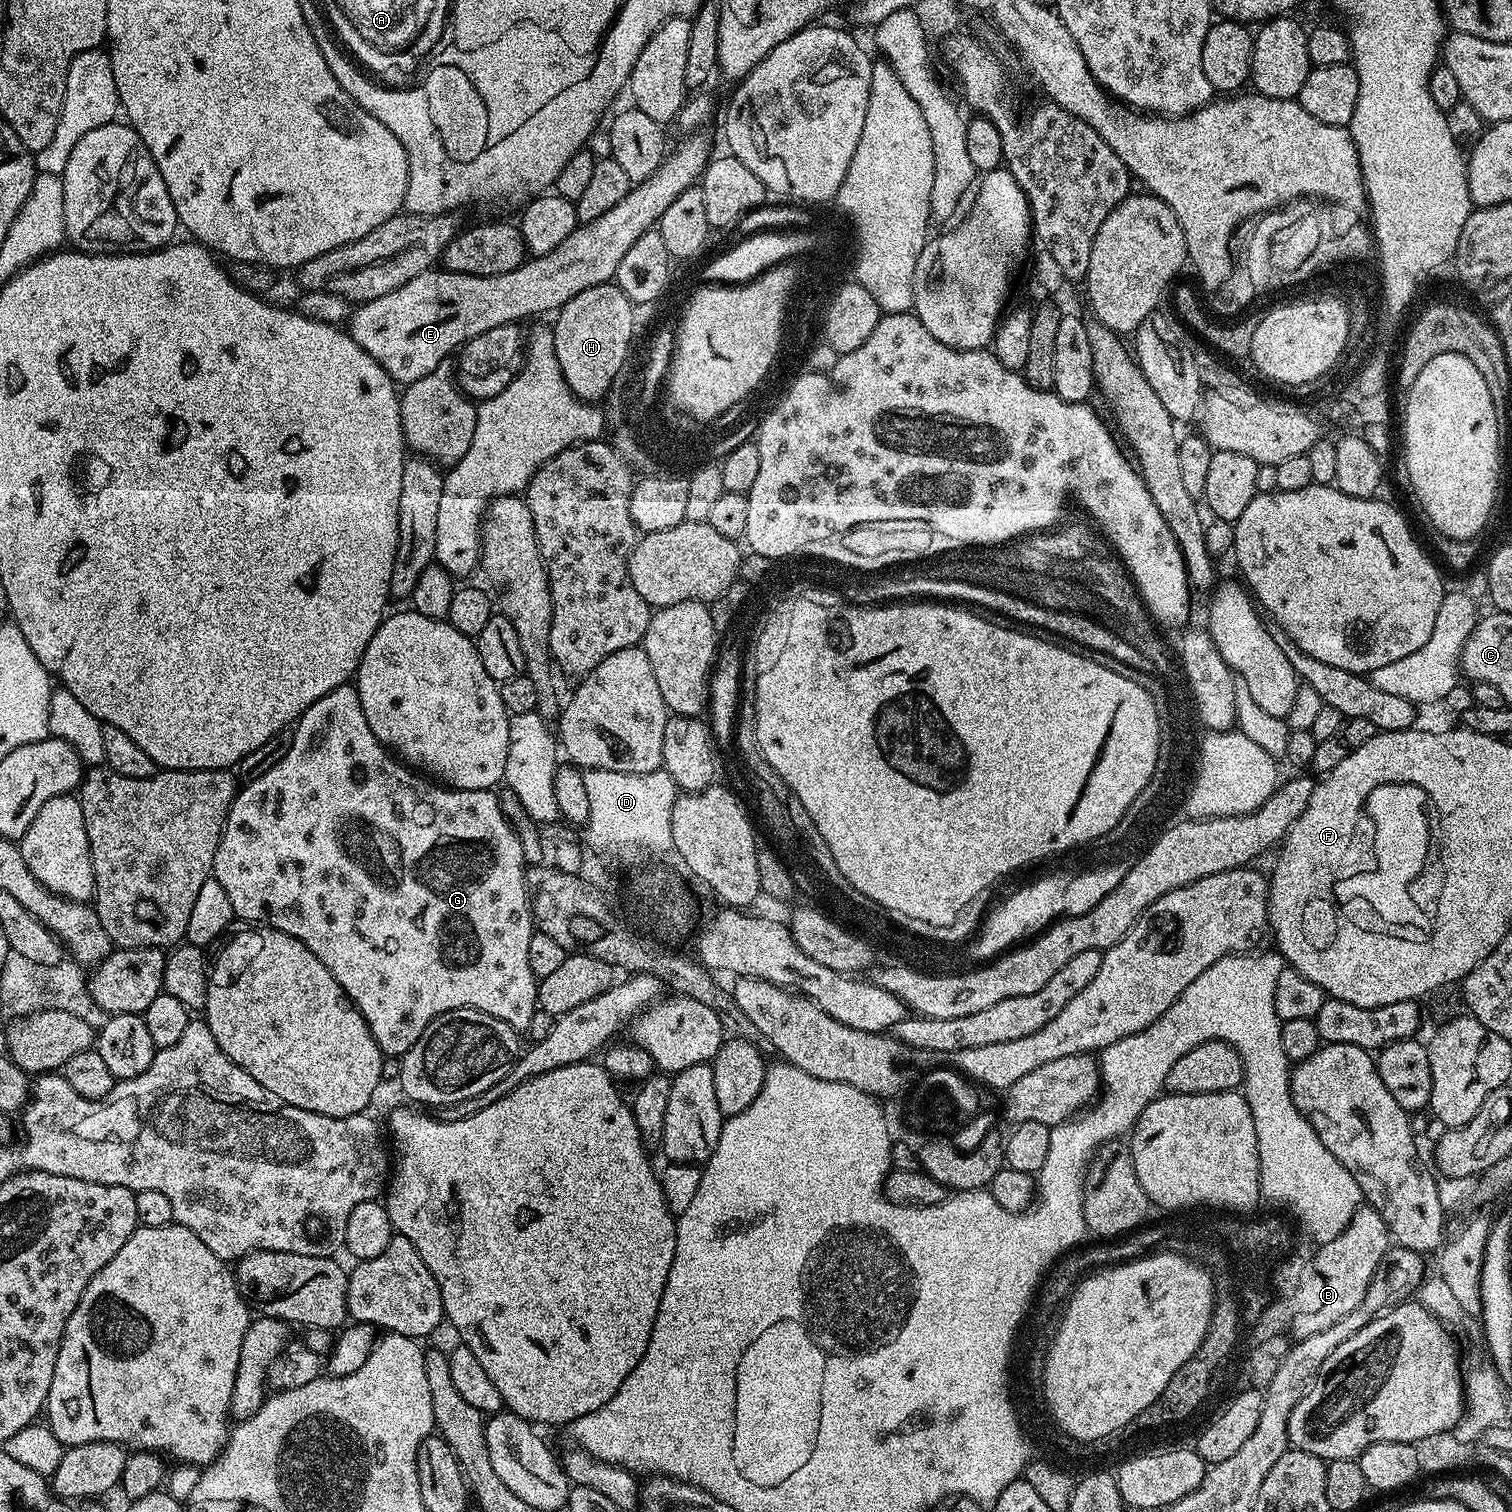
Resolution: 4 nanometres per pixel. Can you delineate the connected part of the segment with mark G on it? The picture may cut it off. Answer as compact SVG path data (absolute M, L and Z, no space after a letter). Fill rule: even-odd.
M351 683L330 690L330 694L311 704L294 725L292 745L286 758L282 758L274 770L266 770L262 778L247 781L237 791L212 863L212 876L222 882L237 917L256 926L276 928L305 944L316 955L318 962L322 962L322 966L334 974L344 993L352 999L352 1005L360 1011L362 1018L366 1018L366 1026L370 1026L370 1034L374 1034L374 1042L378 1042L380 1051L385 1056L401 1058L408 1053L410 1046L414 1046L414 1042L418 1042L418 1038L422 1038L422 1030L426 1030L430 1021L455 1008L473 1008L485 1012L506 1022L517 1033L527 1033L530 1018L534 1018L538 1011L538 981L528 969L534 919L525 873L520 833L513 821L504 815L501 797L492 790L462 790L441 786L405 767L370 730L362 702Z

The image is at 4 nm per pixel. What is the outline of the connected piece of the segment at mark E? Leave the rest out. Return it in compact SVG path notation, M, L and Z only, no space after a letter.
M692 134L689 140L684 140L680 148L671 149L670 155L660 165L659 170L652 175L649 180L639 181L631 192L618 202L618 206L613 206L611 210L606 210L602 218L583 221L550 254L532 256L525 259L523 264L519 264L510 274L494 274L493 276L475 276L474 274L458 274L447 270L429 270L418 274L418 278L410 278L406 286L398 286L398 290L390 290L390 294L382 294L382 298L368 300L365 304L359 305L350 316L350 335L390 378L396 381L397 385L407 386L418 382L418 378L426 378L436 368L445 363L448 355L463 348L466 342L478 338L486 330L494 330L503 324L514 324L524 322L527 316L536 316L539 312L555 313L563 304L570 302L574 294L582 294L582 290L590 290L590 286L607 284L613 279L618 270L618 262L622 262L626 250L642 238L642 234L649 231L659 221L660 216L682 194L682 190L693 187L704 174L710 153L708 153L708 140L704 136Z

